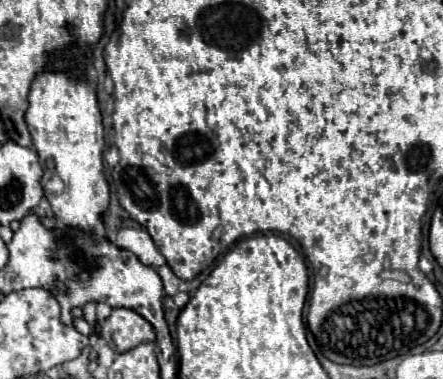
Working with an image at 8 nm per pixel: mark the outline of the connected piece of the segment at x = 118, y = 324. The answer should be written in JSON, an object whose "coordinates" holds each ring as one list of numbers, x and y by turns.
{"coordinates":[[115,308,111,316,105,320,103,330,109,334,113,350,117,354,135,348,137,344,155,340,153,326,143,316,139,316,135,310,129,308]]}

